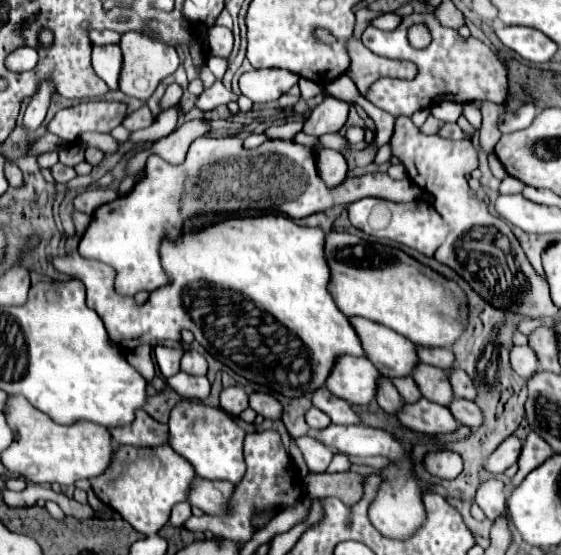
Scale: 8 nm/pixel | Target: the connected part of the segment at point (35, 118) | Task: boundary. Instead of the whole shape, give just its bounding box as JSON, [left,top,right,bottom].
[24,83,48,131]

